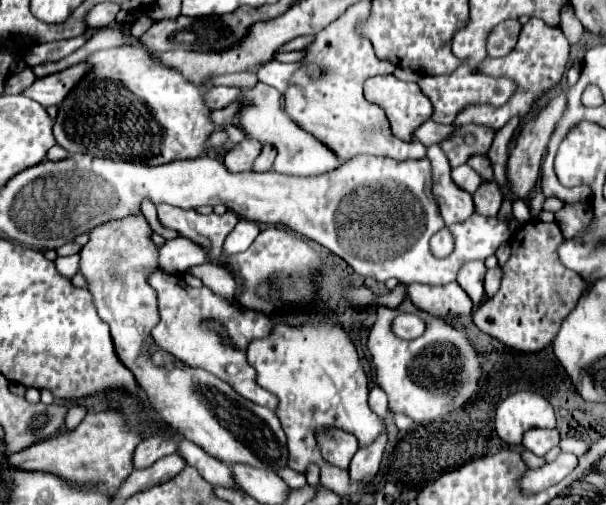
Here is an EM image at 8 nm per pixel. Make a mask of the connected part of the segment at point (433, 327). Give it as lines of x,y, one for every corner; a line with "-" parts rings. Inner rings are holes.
380,306
378,320
370,328
368,352
376,370
374,384
386,392
392,412
402,412
416,424
436,420
448,412
460,410
472,398
480,378
484,376
484,354
464,330
458,330
426,312
420,312
422,320
426,322
426,332
416,338
416,344
408,344
390,332
390,322
400,312
404,310
390,310

